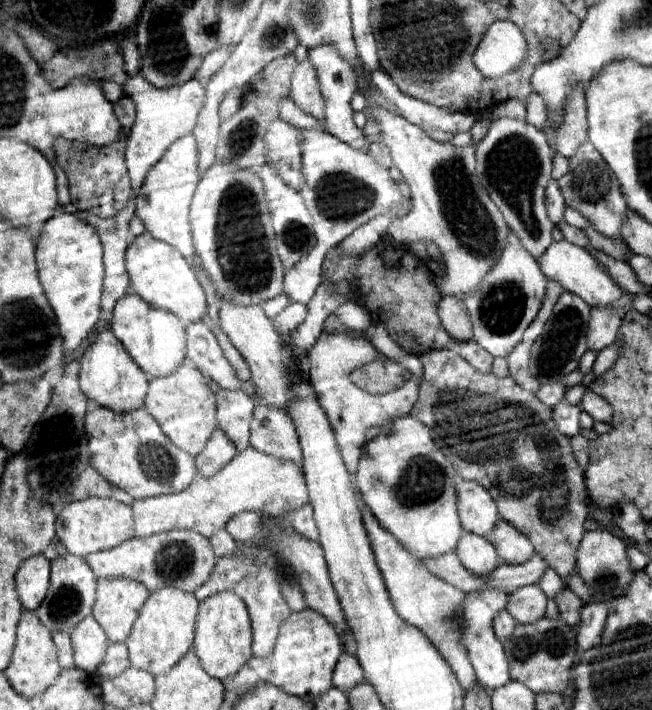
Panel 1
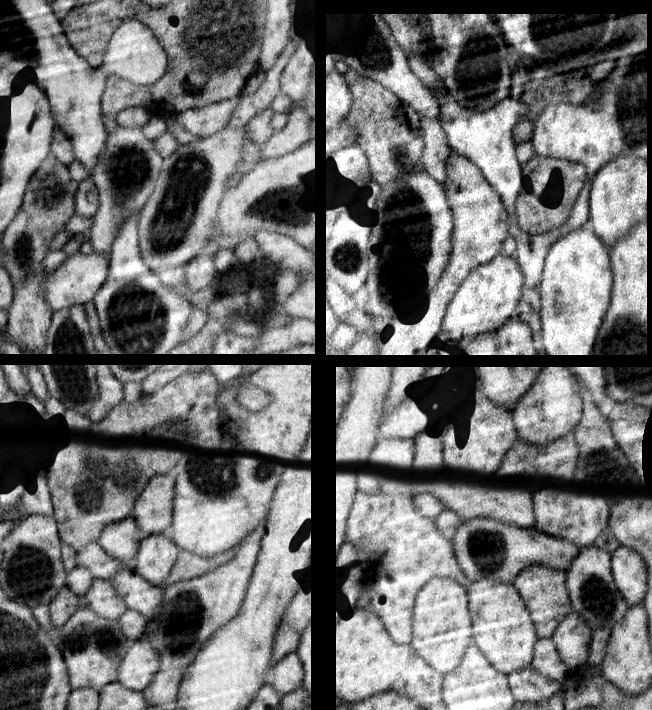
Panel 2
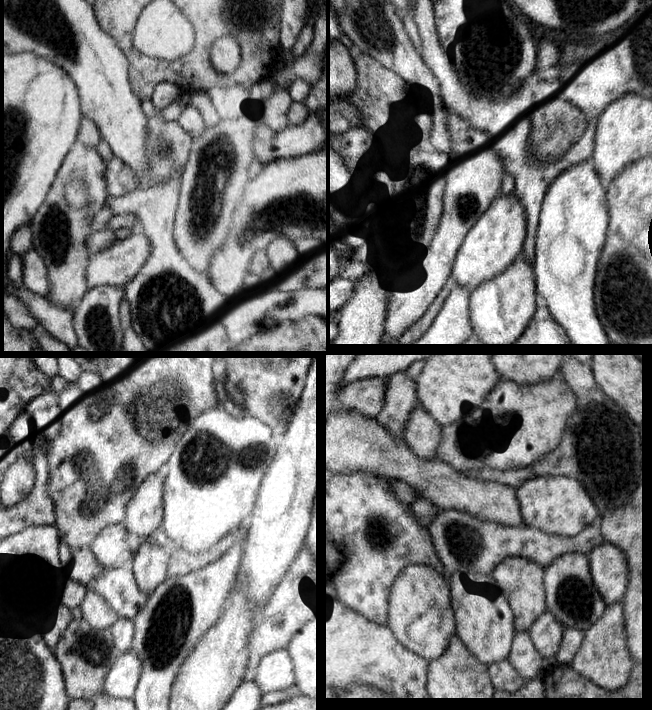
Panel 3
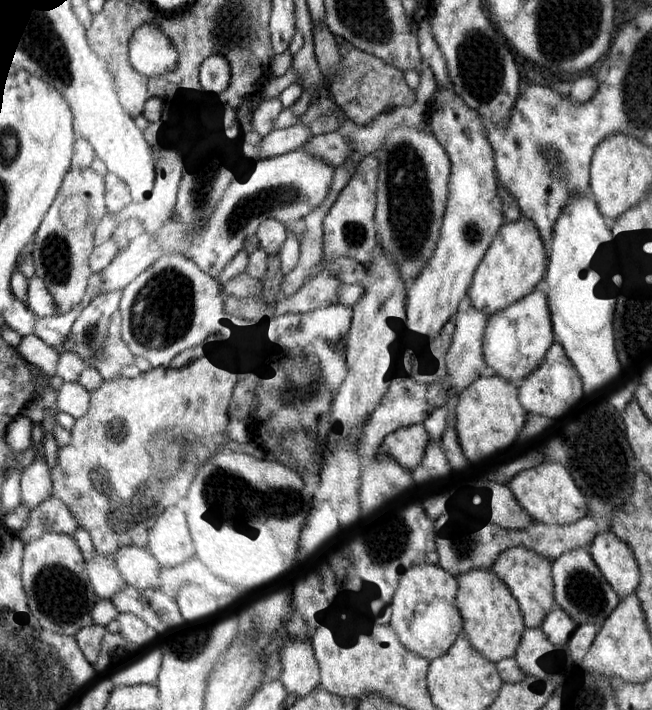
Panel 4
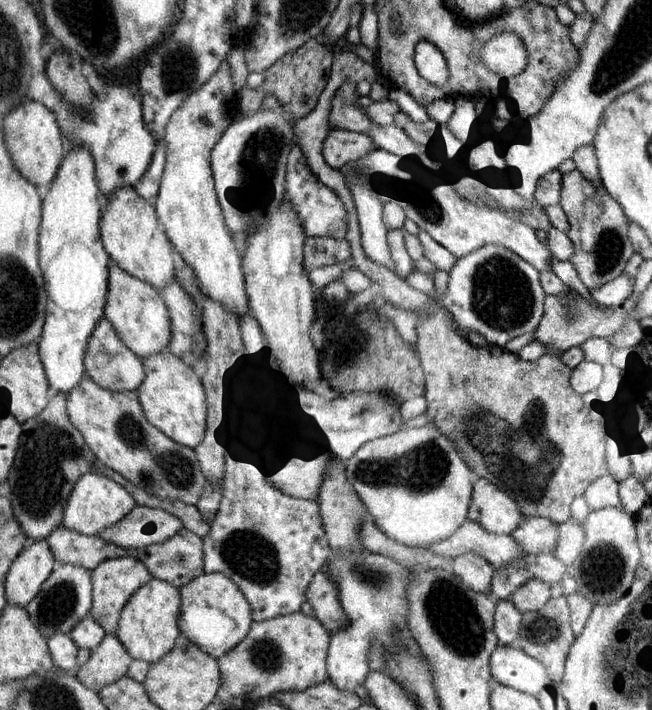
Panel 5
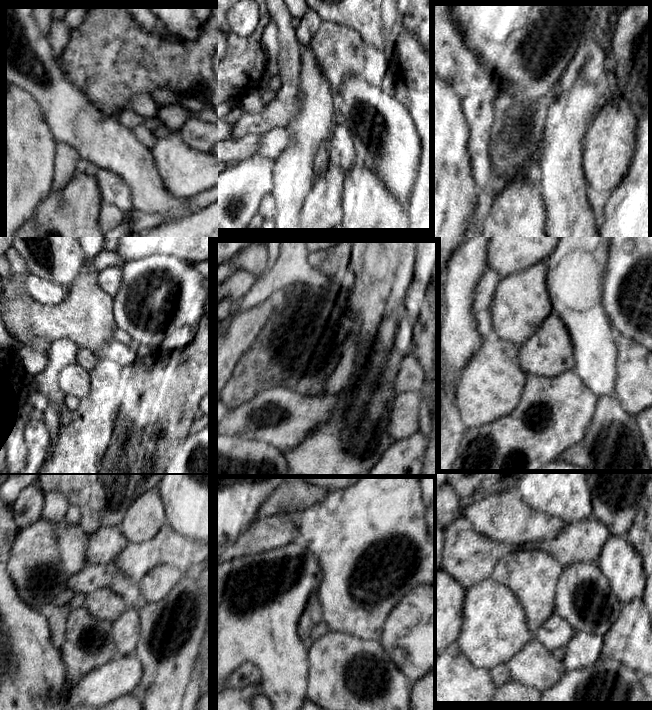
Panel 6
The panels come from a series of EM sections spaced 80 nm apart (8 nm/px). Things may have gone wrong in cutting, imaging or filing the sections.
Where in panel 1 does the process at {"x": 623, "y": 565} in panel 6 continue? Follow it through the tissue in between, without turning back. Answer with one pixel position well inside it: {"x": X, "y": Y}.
{"x": 32, "y": 580}

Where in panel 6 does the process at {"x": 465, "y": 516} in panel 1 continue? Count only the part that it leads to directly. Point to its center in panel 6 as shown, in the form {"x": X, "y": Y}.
{"x": 145, "y": 518}

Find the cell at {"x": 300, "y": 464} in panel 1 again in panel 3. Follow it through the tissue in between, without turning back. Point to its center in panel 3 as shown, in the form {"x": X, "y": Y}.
{"x": 366, "y": 396}

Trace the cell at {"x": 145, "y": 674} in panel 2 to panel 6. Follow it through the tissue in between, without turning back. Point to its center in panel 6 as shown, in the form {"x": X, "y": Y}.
{"x": 119, "y": 677}

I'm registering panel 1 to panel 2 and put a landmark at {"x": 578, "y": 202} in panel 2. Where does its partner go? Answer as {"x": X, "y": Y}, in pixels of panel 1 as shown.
{"x": 67, "y": 178}

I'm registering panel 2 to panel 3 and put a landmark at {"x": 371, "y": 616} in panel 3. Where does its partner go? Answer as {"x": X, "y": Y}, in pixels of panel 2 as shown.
{"x": 394, "y": 629}

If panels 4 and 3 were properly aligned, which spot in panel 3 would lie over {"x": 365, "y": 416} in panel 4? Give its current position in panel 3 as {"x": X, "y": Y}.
{"x": 339, "y": 364}

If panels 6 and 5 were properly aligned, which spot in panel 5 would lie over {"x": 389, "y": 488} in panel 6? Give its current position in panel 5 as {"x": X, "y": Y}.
{"x": 253, "y": 491}

